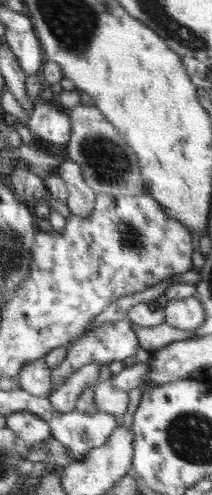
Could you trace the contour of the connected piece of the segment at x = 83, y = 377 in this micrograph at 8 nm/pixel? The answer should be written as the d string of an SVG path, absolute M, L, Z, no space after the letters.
M88 363L79 367L68 379L62 382L50 395L48 399L53 405L56 413L68 413L75 410L75 403L81 396L83 389L89 383L97 383L101 364Z

